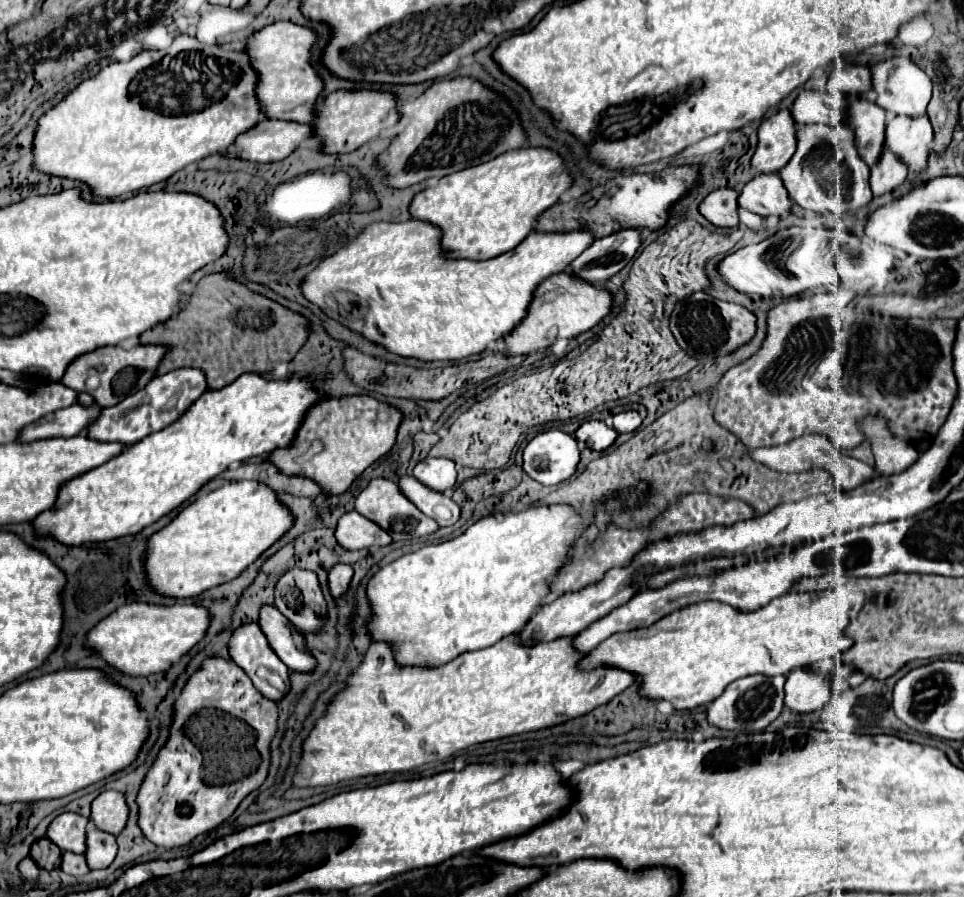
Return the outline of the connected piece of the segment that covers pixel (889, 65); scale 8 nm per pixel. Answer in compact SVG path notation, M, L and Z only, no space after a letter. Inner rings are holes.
M896 56L890 60L878 62L870 68L870 72L872 72L874 102L880 108L892 110L894 114L904 114L904 116L920 116L926 112L926 106L932 96L932 82L910 58Z

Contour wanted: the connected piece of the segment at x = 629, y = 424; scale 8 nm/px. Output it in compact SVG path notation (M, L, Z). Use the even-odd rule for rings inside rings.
M634 410L620 412L620 414L616 414L612 420L614 420L614 430L616 430L618 434L634 432L634 430L636 430L636 428L642 424L640 414L638 414L638 412L634 412Z

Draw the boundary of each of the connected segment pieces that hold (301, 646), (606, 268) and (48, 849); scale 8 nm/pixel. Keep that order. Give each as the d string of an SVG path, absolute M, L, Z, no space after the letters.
M276 606L260 608L258 626L264 632L270 648L290 670L308 672L316 666L316 660L306 650L306 640L302 632L296 630L294 624L284 618Z
M620 230L616 234L594 240L592 248L586 248L564 272L570 272L572 276L580 276L580 280L586 280L588 284L596 284L618 274L638 254L638 250L640 250L640 230Z
M40 838L30 846L30 858L36 860L36 864L44 870L56 870L60 868L62 850L52 844L48 838Z

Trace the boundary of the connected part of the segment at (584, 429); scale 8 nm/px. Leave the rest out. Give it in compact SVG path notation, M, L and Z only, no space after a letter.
M590 420L590 422L584 422L576 432L574 432L576 440L586 444L590 450L606 450L608 446L614 444L616 440L616 432L612 428L608 428L604 422L600 420Z

